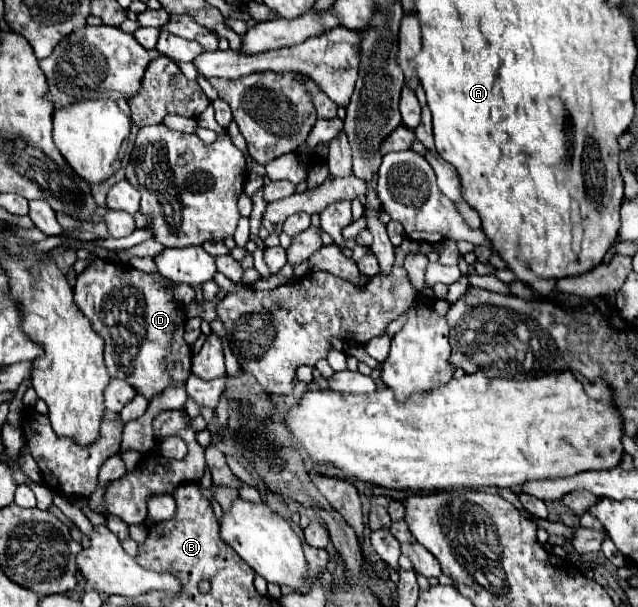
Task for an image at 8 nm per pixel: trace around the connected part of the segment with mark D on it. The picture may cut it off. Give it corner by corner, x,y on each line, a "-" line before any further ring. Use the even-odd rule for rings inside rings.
94,259
76,279
74,301
78,309
90,319
92,329
104,339
104,365
110,377
128,381
136,393
148,401
162,395
168,387
184,387
190,377
190,345
184,341
184,307
174,299
174,283
158,273
142,273
130,265

